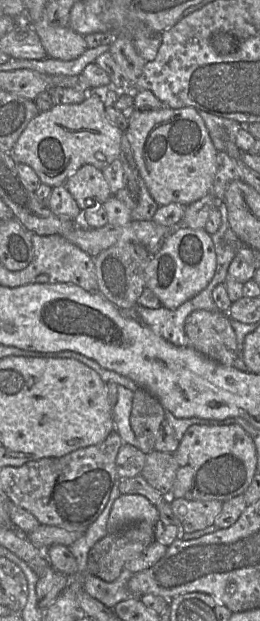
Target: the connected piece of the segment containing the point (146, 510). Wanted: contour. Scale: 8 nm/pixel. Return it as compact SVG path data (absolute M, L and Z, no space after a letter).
M121 494L113 503L108 519L108 532L140 521L155 525L159 512L146 497L139 494Z

